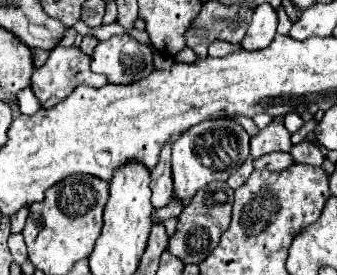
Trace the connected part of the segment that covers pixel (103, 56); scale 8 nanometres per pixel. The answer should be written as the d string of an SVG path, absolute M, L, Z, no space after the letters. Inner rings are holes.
M112 36L100 42L92 54L92 72L104 74L110 84L132 84L146 78L154 66L152 60L136 60L136 56L124 54L124 36Z

